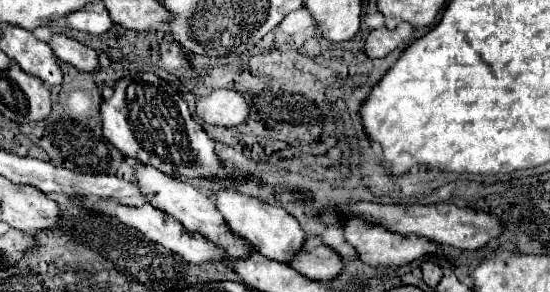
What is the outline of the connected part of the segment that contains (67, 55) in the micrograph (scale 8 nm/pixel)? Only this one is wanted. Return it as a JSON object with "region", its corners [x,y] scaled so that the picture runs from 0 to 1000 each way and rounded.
{"region":[[[96,120],[89,154],[96,161],[100,188],[107,209],[144,236],[144,243],[176,243],[180,236],[180,202],[176,202],[176,175],[169,175],[165,161],[155,161],[147,147],[140,147],[136,134],[125,134],[118,120]]]}

